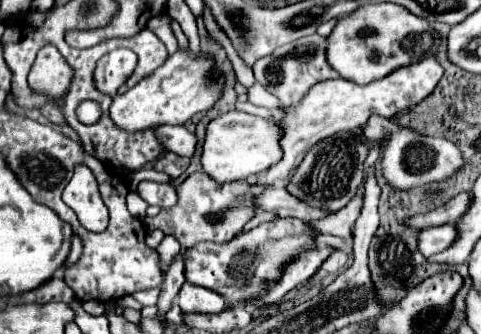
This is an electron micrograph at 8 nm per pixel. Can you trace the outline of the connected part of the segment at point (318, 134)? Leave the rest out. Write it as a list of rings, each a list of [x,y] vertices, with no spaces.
[[[434,57],[422,59],[418,65],[408,65],[406,69],[398,69],[398,73],[390,73],[390,77],[384,77],[382,81],[374,81],[370,85],[356,85],[342,77],[322,81],[322,85],[314,85],[310,93],[302,99],[300,105],[288,107],[284,111],[282,127],[286,129],[282,137],[282,149],[284,157],[278,165],[272,165],[264,177],[256,181],[256,185],[262,187],[274,187],[286,181],[290,171],[294,169],[294,161],[298,153],[304,153],[310,145],[318,143],[324,137],[330,137],[338,131],[352,131],[362,127],[362,121],[370,115],[382,115],[382,117],[394,117],[400,111],[416,107],[422,99],[426,99],[438,81],[444,75],[444,67],[438,65]]]

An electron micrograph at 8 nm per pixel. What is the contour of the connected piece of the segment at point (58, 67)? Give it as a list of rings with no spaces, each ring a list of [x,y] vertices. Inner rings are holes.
[[[44,45],[32,65],[28,83],[32,89],[42,91],[52,99],[58,99],[66,93],[72,75],[74,71],[70,69],[70,65],[66,65],[66,59],[60,57],[56,45]]]

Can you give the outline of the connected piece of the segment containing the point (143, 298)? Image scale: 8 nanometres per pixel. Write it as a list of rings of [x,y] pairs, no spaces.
[[[154,287],[154,289],[148,289],[148,291],[144,291],[144,293],[134,293],[134,299],[136,301],[140,301],[142,305],[156,305],[156,301],[158,301],[158,287]]]

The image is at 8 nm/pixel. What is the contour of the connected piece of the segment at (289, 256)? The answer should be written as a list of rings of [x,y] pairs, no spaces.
[[[280,217],[276,221],[262,223],[250,231],[240,233],[232,241],[200,241],[194,247],[184,249],[182,257],[186,281],[222,295],[226,299],[226,307],[266,297],[268,285],[276,283],[278,277],[282,277],[284,263],[290,263],[296,255],[316,249],[312,235],[306,241],[302,239],[302,235],[298,233],[298,223],[302,221]]]

